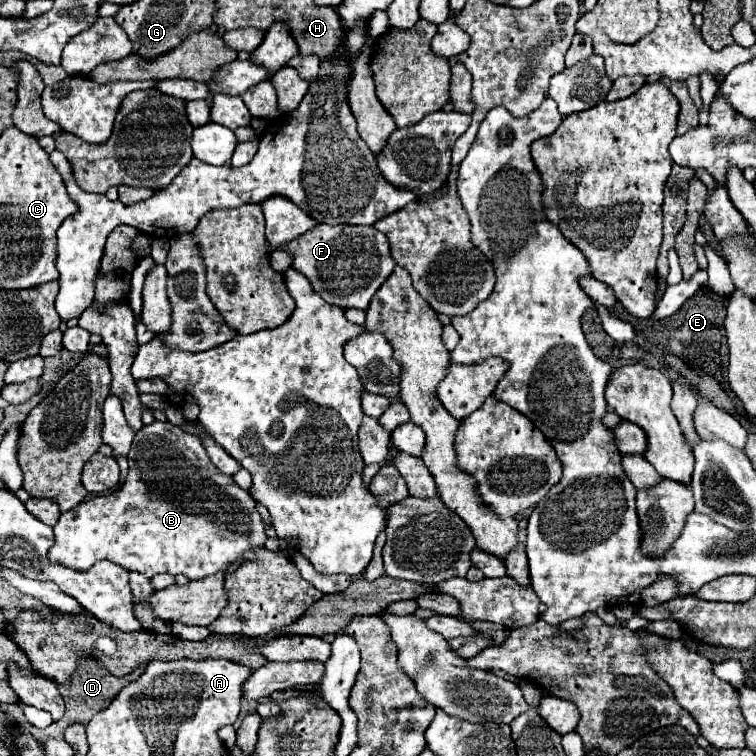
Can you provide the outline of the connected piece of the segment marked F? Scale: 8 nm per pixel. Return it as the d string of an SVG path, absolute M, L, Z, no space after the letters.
M318 224L288 246L282 246L282 250L288 250L294 256L292 268L302 272L326 302L340 308L366 310L376 290L384 284L396 266L390 256L386 236L374 226Z

